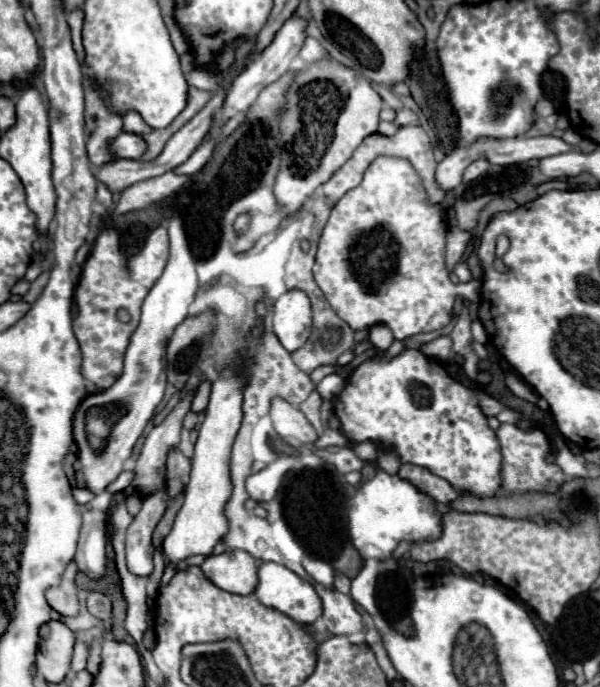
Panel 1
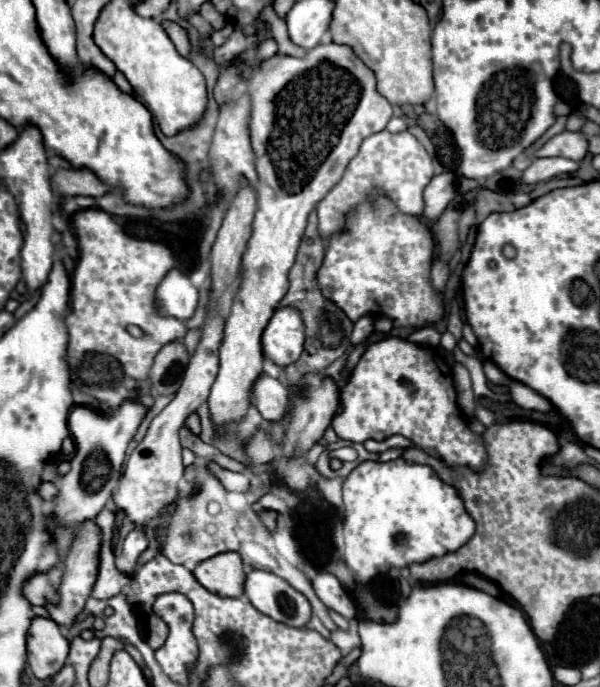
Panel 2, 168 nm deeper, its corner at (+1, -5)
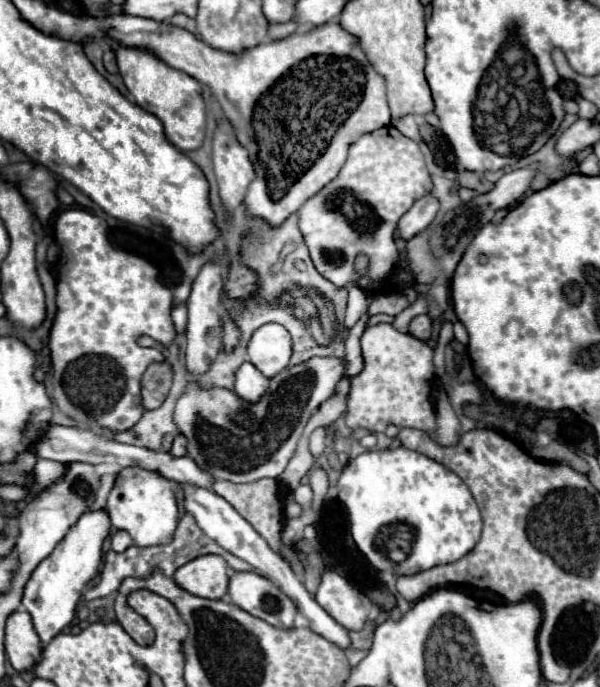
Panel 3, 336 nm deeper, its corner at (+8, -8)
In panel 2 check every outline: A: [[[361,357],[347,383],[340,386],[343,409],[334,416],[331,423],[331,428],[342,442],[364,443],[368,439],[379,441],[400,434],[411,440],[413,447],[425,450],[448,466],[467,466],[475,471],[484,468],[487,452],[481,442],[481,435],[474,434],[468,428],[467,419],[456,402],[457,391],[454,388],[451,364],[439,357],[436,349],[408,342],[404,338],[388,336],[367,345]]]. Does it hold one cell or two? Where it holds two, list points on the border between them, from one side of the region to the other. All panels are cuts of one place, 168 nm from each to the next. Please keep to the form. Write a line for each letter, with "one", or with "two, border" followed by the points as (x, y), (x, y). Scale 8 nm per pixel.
A: one

